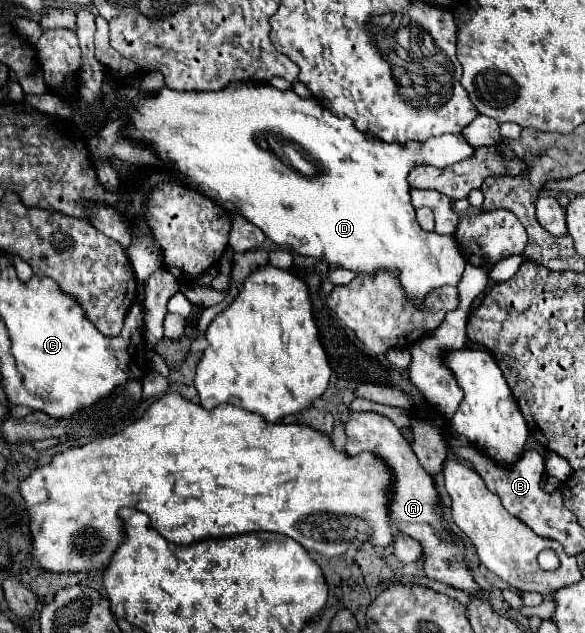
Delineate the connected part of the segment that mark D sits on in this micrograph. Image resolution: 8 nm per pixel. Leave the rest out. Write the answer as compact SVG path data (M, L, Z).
M135 76L135 80L131 82L131 78L127 80L125 88L121 90L121 110L129 114L129 124L125 134L139 144L145 144L149 148L153 148L161 158L169 160L173 166L173 174L181 180L187 182L187 186L191 186L193 190L199 190L201 194L207 194L207 198L211 198L213 202L219 202L221 208L225 208L231 214L241 214L243 218L247 218L251 224L259 226L265 236L269 236L275 244L291 248L293 252L301 254L301 256L311 256L311 258L323 258L327 264L339 266L339 268L347 268L351 272L357 274L377 274L379 270L385 272L399 272L399 282L405 290L405 298L411 300L411 304L417 310L423 310L423 302L427 298L427 294L435 288L441 286L457 286L461 280L461 274L465 270L465 258L459 252L459 244L451 234L437 234L437 232L427 232L423 230L417 220L415 220L415 208L411 204L411 196L409 196L409 182L407 182L407 174L413 166L417 164L433 164L433 166L451 166L455 162L461 162L465 158L471 158L471 154L475 154L475 148L465 140L463 134L443 134L439 138L429 138L427 142L423 142L423 146L419 146L417 142L411 142L411 146L395 146L395 144L387 144L379 138L371 138L369 134L361 134L351 118L339 118L335 114L331 114L327 108L323 108L315 98L307 100L297 96L293 90L277 90L271 84L253 84L253 82L233 82L231 86L217 90L217 92L175 92L171 88L163 88L159 94L153 94L149 98L139 98L139 82L141 78Z

